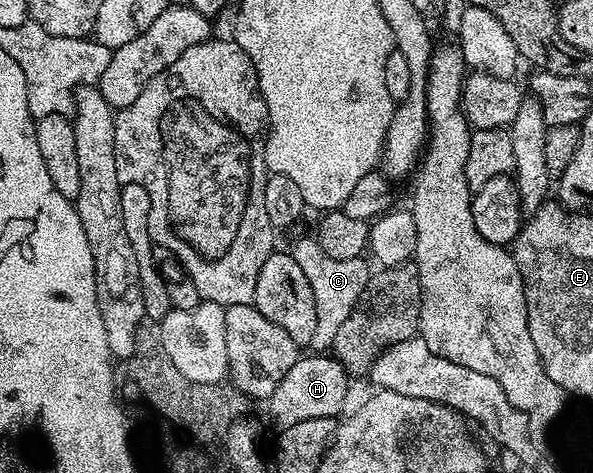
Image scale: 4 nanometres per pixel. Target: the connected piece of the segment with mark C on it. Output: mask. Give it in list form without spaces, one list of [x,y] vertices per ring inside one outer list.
[[[316,236],[301,237],[291,246],[295,263],[299,263],[303,275],[307,275],[307,283],[311,283],[311,295],[315,295],[315,335],[312,348],[317,351],[332,350],[335,335],[339,335],[339,327],[343,327],[347,315],[355,307],[359,295],[367,287],[371,269],[364,265],[361,257],[355,259],[331,259],[319,247]]]

